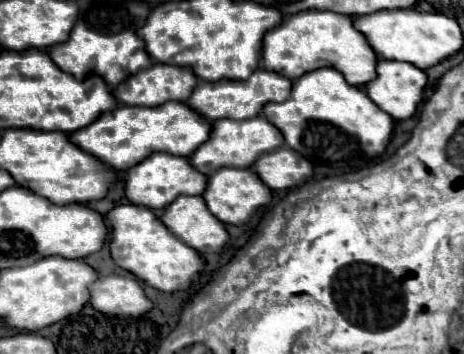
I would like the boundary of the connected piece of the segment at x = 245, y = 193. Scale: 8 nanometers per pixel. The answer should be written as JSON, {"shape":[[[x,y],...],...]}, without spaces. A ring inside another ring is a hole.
{"shape":[[[223,167],[217,173],[209,175],[207,191],[203,193],[203,199],[207,201],[209,211],[223,223],[231,225],[243,225],[251,219],[251,215],[257,211],[257,207],[263,207],[271,201],[271,189],[253,173],[251,169],[231,169]]]}

